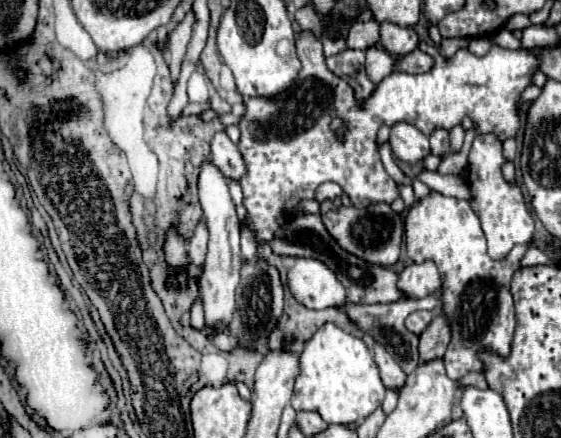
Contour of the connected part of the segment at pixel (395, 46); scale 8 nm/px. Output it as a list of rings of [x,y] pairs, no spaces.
[[[383,22],[379,34],[379,44],[393,56],[405,56],[417,48],[417,34],[413,28]]]

